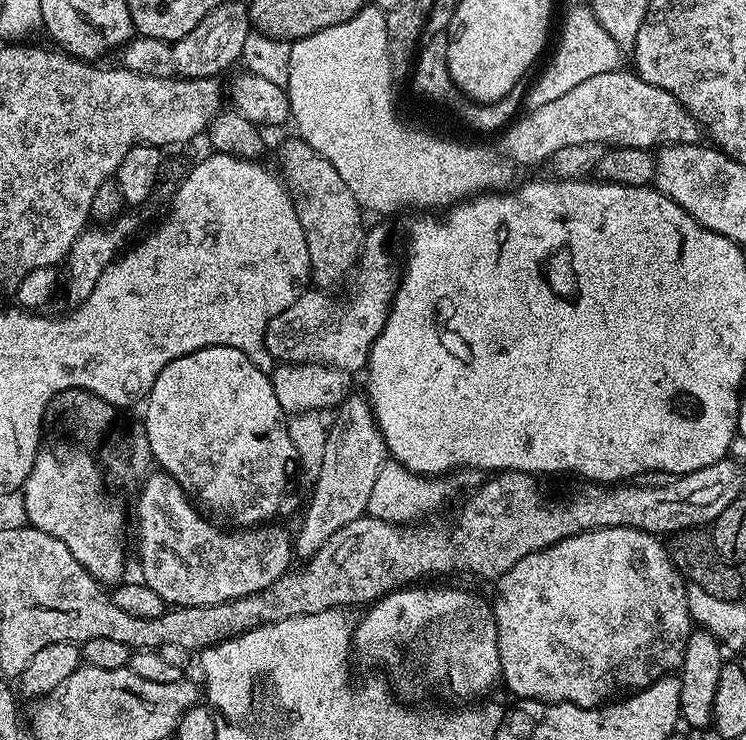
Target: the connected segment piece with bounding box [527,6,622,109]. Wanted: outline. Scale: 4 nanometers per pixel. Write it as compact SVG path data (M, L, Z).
M588 6L572 8L564 25L560 28L560 41L556 44L556 53L552 61L544 68L544 73L536 80L536 85L528 92L529 109L546 106L546 102L554 102L554 98L562 98L574 86L586 82L586 78L594 78L594 74L606 74L617 71L621 67L620 57L622 51L614 38L602 28L598 18L595 17Z

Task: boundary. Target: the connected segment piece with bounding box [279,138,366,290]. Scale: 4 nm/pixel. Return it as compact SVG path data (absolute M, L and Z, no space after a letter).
M293 138L281 146L280 168L288 196L298 214L298 222L302 222L302 230L306 234L306 246L310 250L312 267L311 283L320 290L332 290L335 284L343 285L346 277L355 268L360 249L364 246L366 216L360 203L354 198L354 194L350 194L350 186L342 182L342 174L338 174L338 170L334 170L334 166L330 166L330 162L326 162L326 158L322 158L322 154L318 154L318 150L311 148L304 140Z

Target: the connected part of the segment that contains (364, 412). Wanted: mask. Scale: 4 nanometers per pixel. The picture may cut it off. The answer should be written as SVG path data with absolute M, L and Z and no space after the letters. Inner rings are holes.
M363 395L352 396L336 412L328 424L326 451L318 478L311 485L312 498L300 520L300 529L294 532L294 552L297 557L311 558L326 546L326 538L354 522L354 518L368 511L370 494L378 482L378 474L386 463L386 449L380 427L372 413L372 405Z

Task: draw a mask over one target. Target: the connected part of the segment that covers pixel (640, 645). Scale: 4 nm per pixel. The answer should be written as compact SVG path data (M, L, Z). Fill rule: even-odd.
M598 528L595 532L579 532L576 536L567 536L566 539L560 540L556 544L552 544L549 548L543 548L537 552L526 554L524 558L518 562L514 562L514 566L510 566L500 579L495 581L494 588L496 588L496 601L491 601L490 607L492 610L492 617L496 620L496 641L498 642L498 654L500 655L500 680L505 684L510 691L513 692L513 697L522 700L541 700L547 704L577 704L583 708L599 708L609 702L615 702L621 698L627 698L633 692L641 692L643 688L649 688L654 682L658 682L663 676L671 676L679 669L684 651L686 650L686 642L688 635L694 630L693 621L690 619L687 608L687 598L684 593L686 581L681 576L680 571L672 564L672 557L669 549L666 547L659 535L643 532L641 528Z

